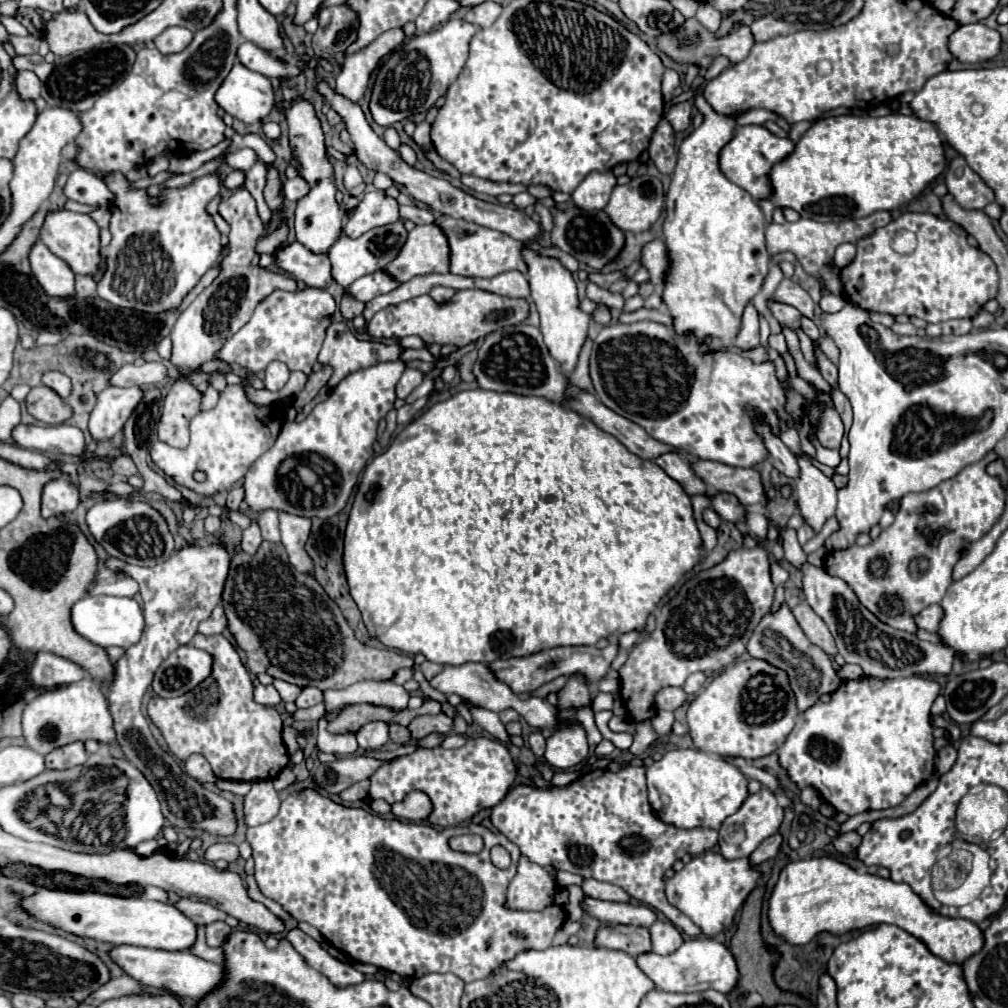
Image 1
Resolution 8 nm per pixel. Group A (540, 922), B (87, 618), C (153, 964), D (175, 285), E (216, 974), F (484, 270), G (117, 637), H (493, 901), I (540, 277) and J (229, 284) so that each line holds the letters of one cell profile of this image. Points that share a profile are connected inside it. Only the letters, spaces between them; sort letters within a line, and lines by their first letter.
A H
B G
C E
D
F
I
J

